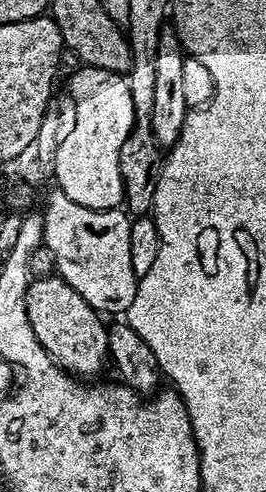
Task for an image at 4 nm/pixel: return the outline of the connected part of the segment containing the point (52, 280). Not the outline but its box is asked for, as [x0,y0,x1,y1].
[25,274,109,378]

